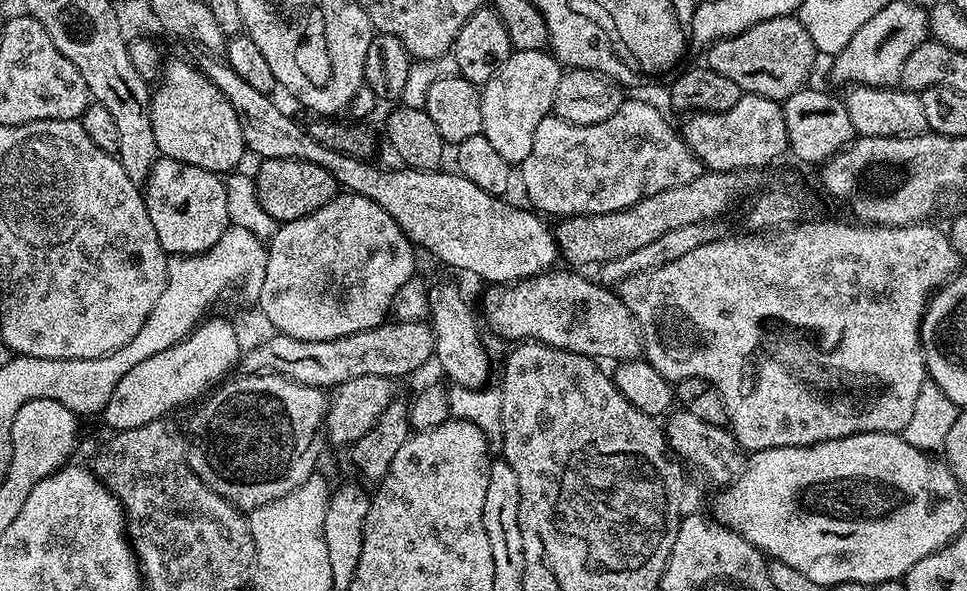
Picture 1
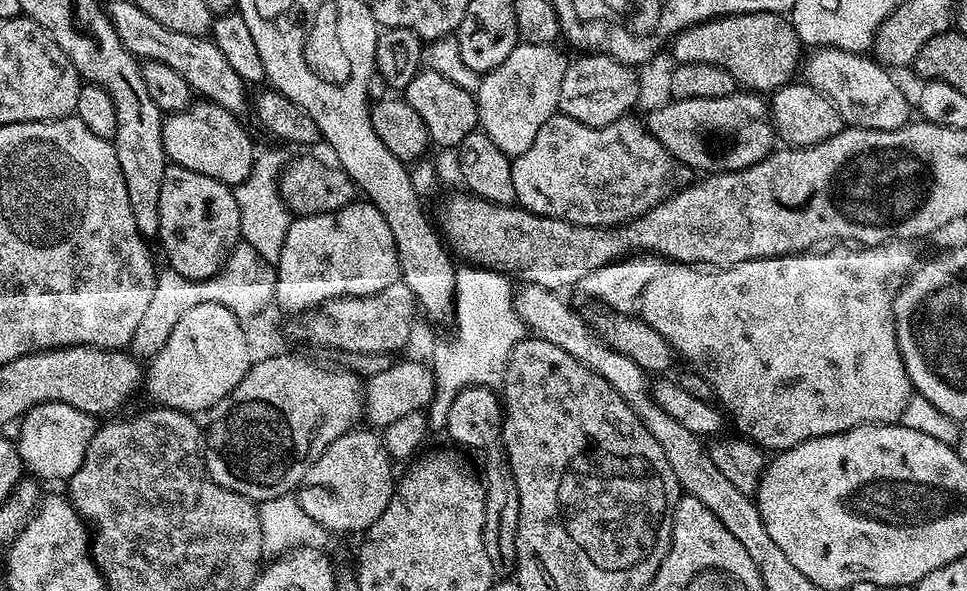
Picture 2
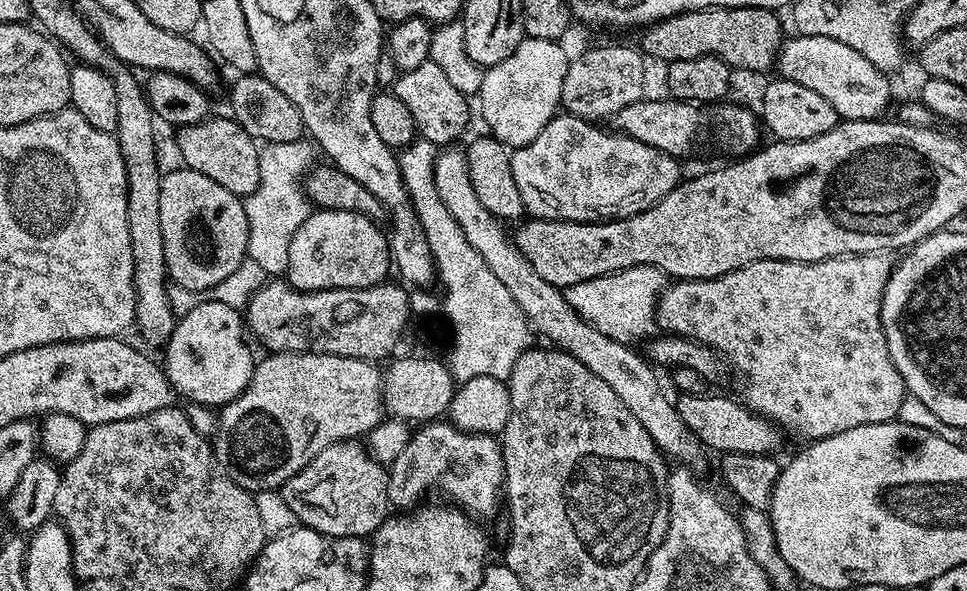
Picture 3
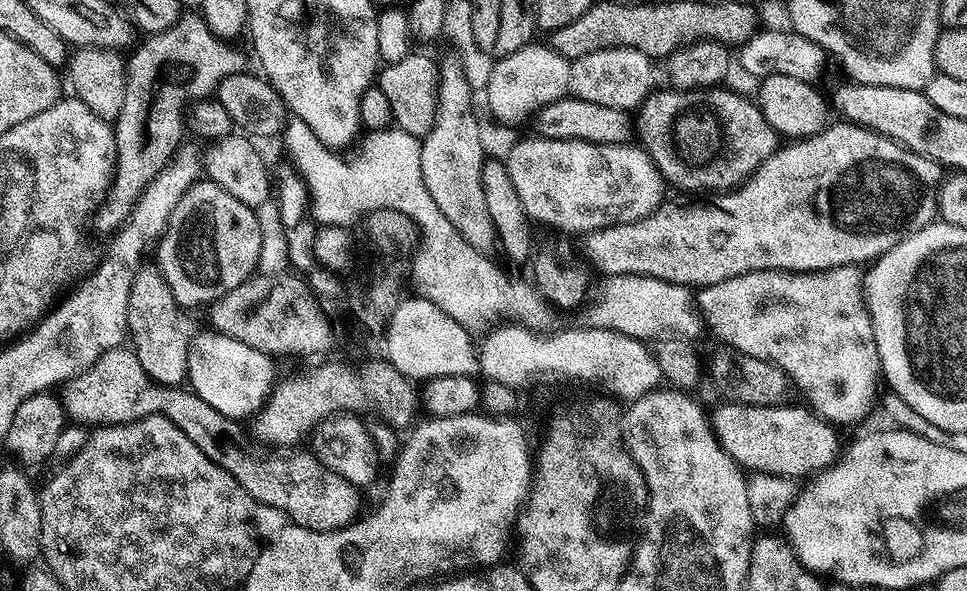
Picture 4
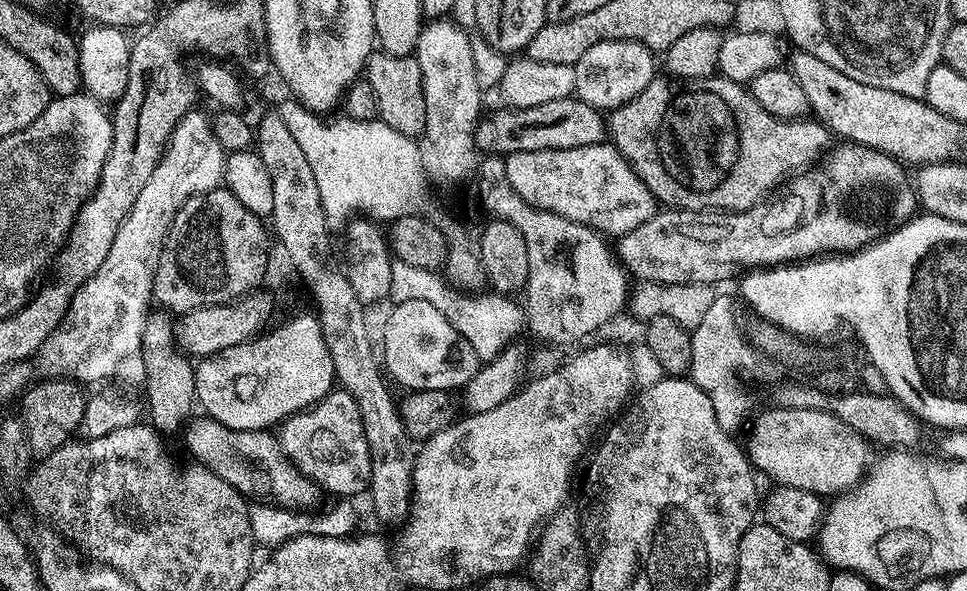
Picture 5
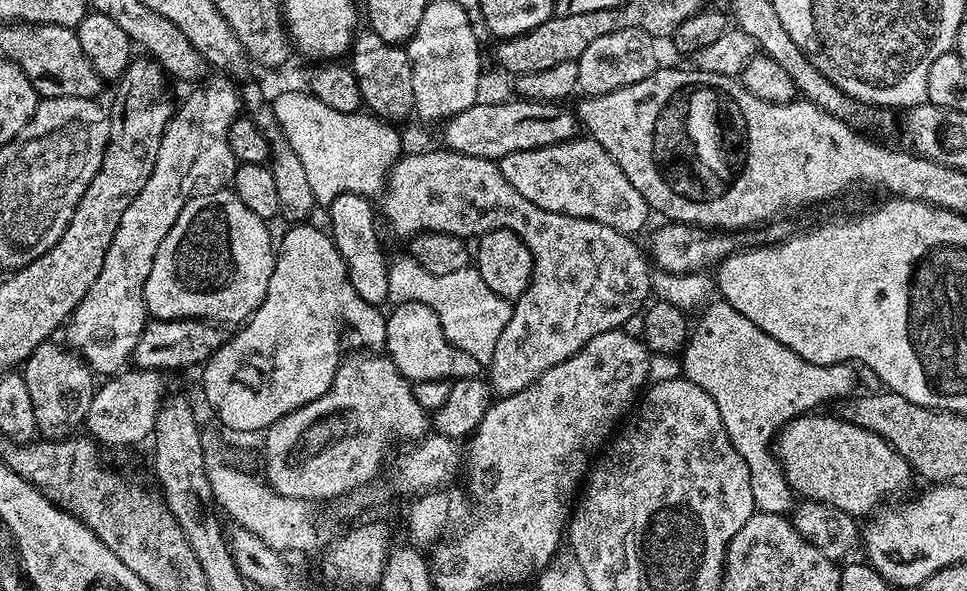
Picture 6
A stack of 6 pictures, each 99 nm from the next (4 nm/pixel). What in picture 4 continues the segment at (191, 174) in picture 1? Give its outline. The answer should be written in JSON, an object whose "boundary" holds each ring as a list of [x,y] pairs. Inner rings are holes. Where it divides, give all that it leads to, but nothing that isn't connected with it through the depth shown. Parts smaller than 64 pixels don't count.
{"boundary":[[[207,178],[197,180],[186,190],[186,194],[182,194],[178,206],[174,206],[170,214],[164,235],[158,241],[160,249],[157,250],[155,259],[174,298],[185,309],[192,308],[195,304],[211,305],[256,272],[258,250],[266,247],[264,232],[260,229],[260,220],[256,216],[259,216],[257,209],[238,202],[234,194],[226,194],[222,186]]]}

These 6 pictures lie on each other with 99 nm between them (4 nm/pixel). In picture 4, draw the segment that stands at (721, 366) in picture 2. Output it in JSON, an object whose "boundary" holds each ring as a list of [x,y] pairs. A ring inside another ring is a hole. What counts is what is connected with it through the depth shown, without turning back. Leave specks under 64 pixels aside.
{"boundary":[[[855,264],[838,266],[837,268],[825,268],[823,272],[781,272],[779,268],[762,270],[761,272],[747,272],[734,278],[726,278],[717,284],[711,284],[699,289],[695,293],[694,303],[698,309],[698,315],[708,328],[721,341],[721,345],[735,348],[742,354],[750,354],[754,358],[771,360],[777,364],[787,379],[805,396],[807,407],[815,412],[821,420],[833,425],[856,424],[859,420],[864,420],[872,412],[872,407],[877,407],[876,391],[882,388],[882,373],[880,371],[880,359],[878,358],[878,346],[874,338],[874,326],[872,325],[872,315],[868,312],[868,306],[864,298],[864,277],[865,273]]]}

